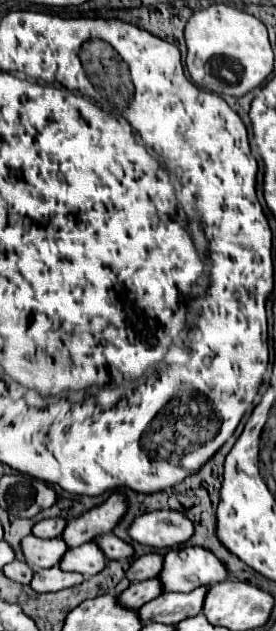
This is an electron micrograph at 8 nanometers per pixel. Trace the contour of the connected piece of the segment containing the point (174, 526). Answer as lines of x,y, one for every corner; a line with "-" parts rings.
153,511
137,517
127,529
129,537
155,549
185,543
193,535
193,523
179,511

